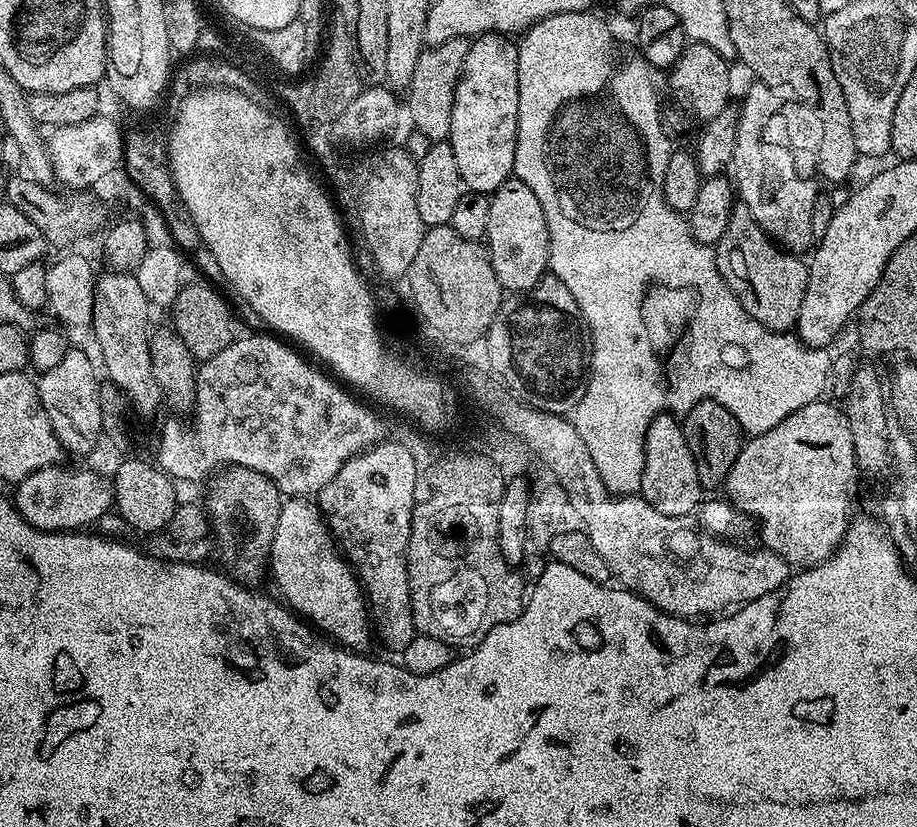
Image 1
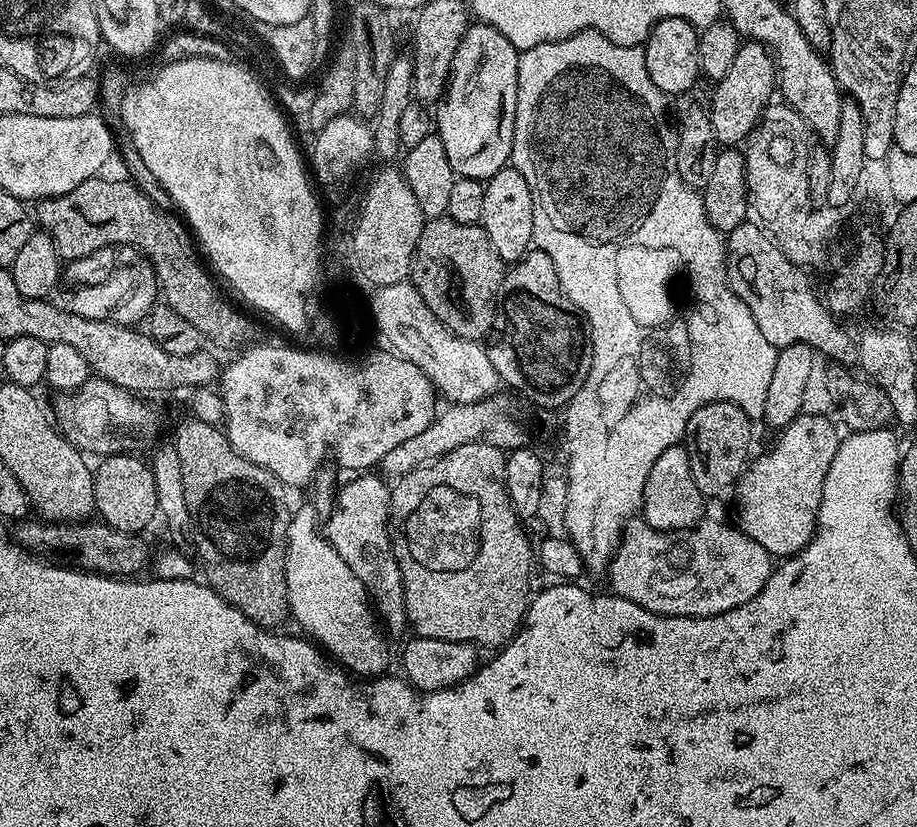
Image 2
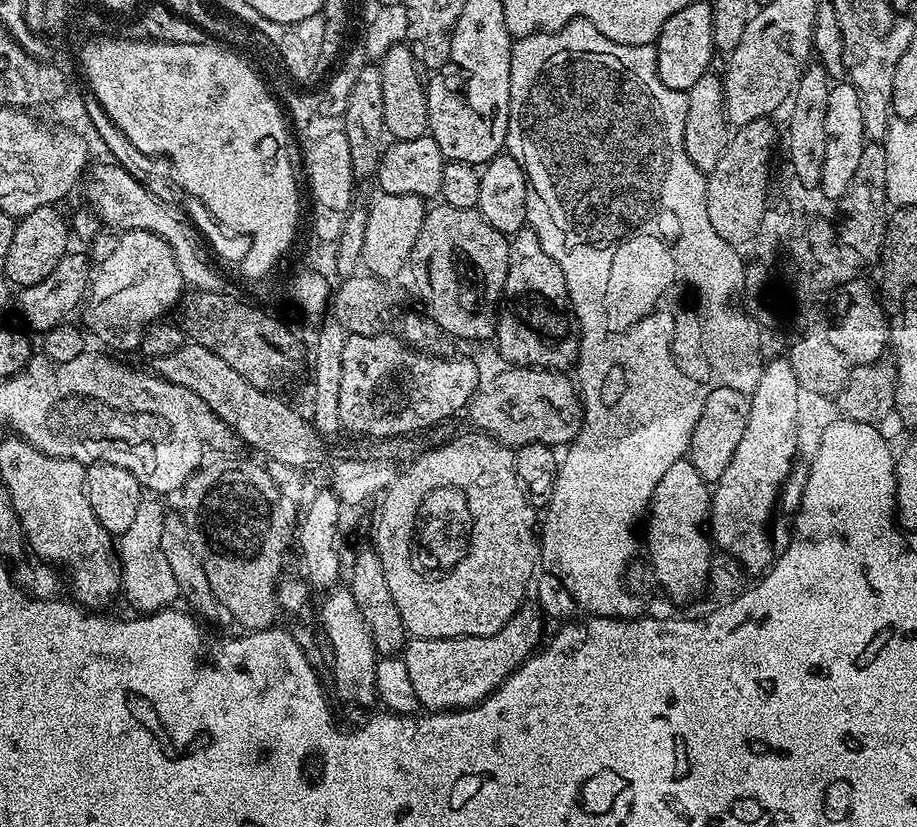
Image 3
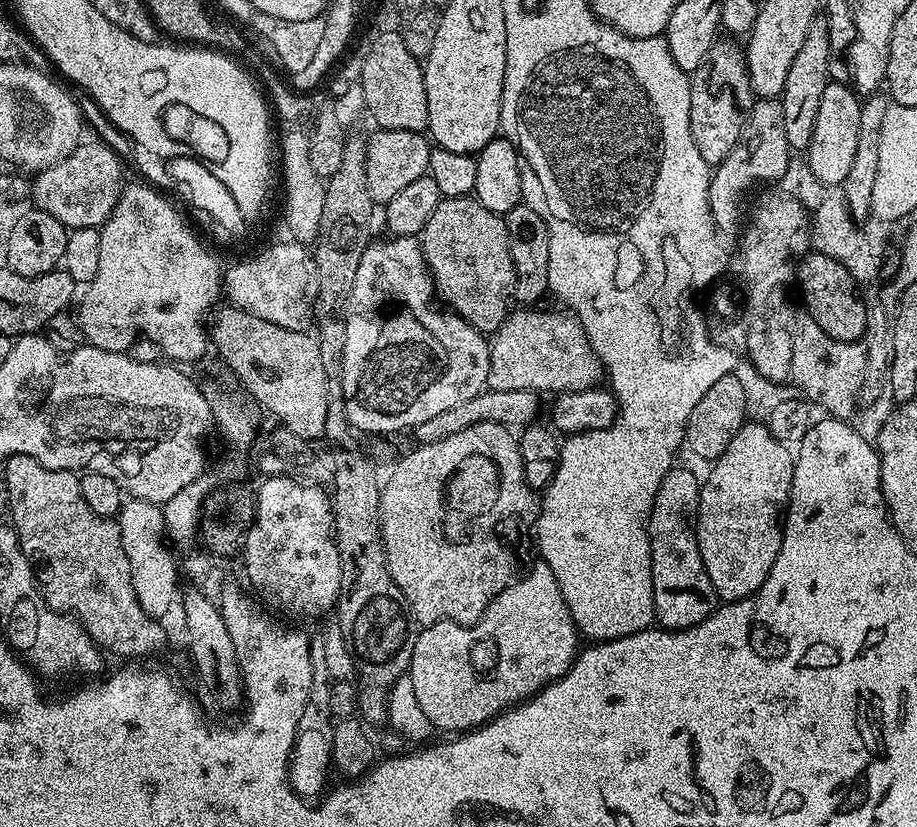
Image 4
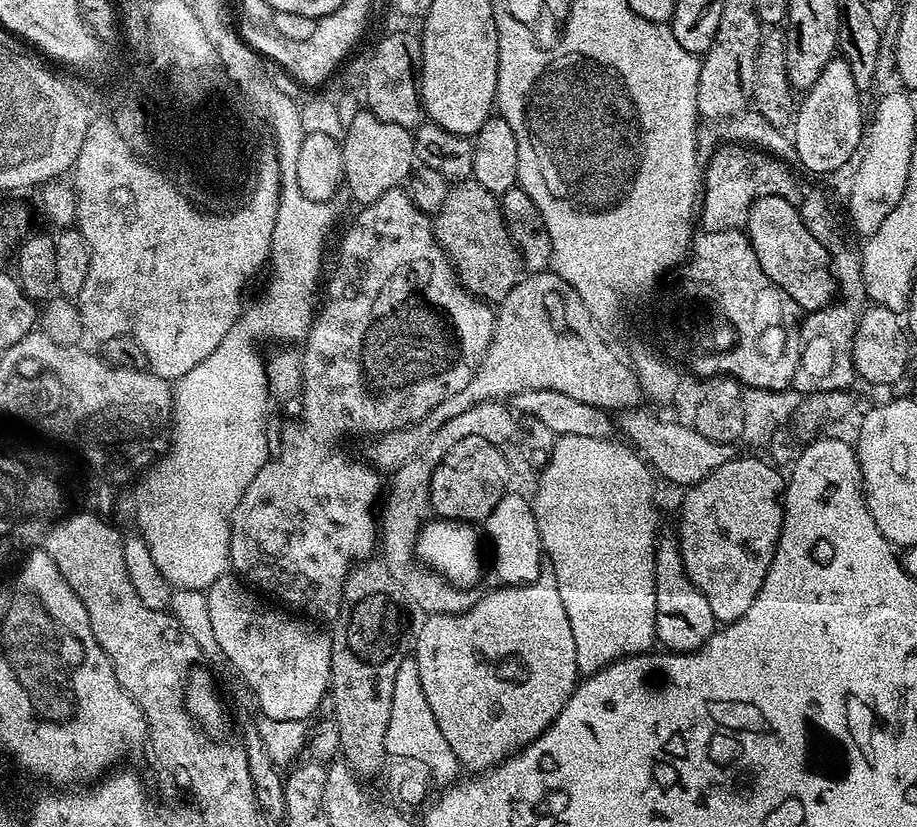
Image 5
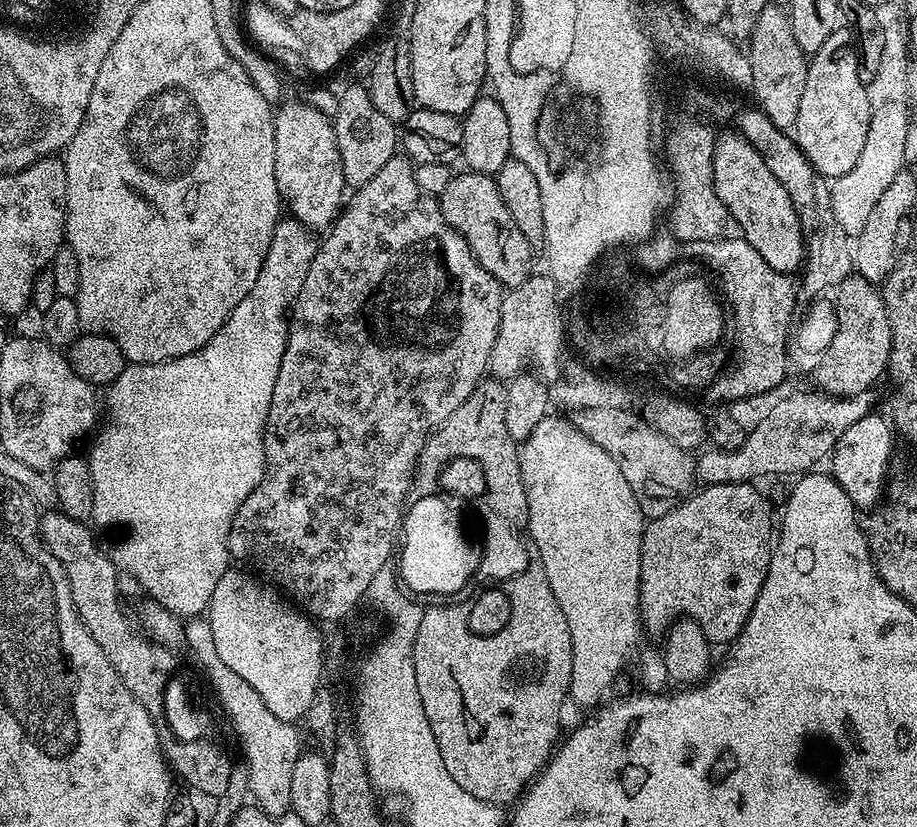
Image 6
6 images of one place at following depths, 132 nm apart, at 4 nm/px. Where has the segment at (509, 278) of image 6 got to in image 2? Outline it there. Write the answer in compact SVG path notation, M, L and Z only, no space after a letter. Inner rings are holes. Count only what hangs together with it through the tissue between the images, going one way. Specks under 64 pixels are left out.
M432 218L425 223L418 238L418 246L412 259L410 281L425 300L426 306L451 332L464 339L480 342L484 340L484 335L487 337L493 331L494 321L498 316L496 299L500 295L505 271L506 262L500 257L498 250L494 250L483 226L463 224L447 218Z

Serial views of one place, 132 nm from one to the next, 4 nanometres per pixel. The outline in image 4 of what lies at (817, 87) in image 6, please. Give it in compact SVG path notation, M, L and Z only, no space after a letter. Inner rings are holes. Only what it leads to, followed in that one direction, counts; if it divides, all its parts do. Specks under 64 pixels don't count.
M829 82L826 90L822 90L822 103L818 106L818 118L814 118L814 130L806 150L806 159L814 178L835 185L843 185L850 166L854 164L862 103L861 97L847 83L844 84Z

